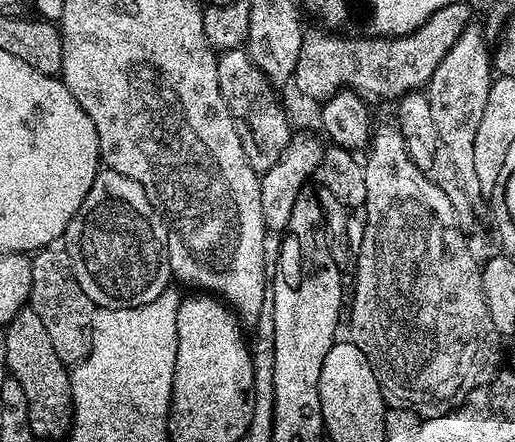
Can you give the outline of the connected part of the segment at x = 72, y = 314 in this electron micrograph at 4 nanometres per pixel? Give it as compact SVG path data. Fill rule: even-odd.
M46 247L32 254L31 295L28 304L39 315L43 327L47 327L47 335L51 335L51 343L59 359L67 367L78 365L89 353L93 342L93 300L79 287L79 279L75 279L75 271L71 267L71 255L63 247Z

